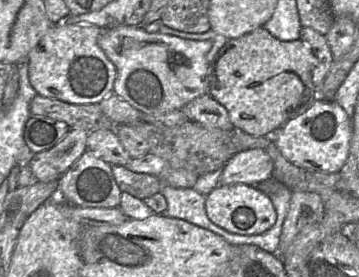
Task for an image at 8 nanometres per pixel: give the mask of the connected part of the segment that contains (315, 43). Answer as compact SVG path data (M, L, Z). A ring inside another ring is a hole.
M302 26L299 40L304 41L314 55L312 82L318 88L322 85L334 61L331 49L325 35L310 27Z

